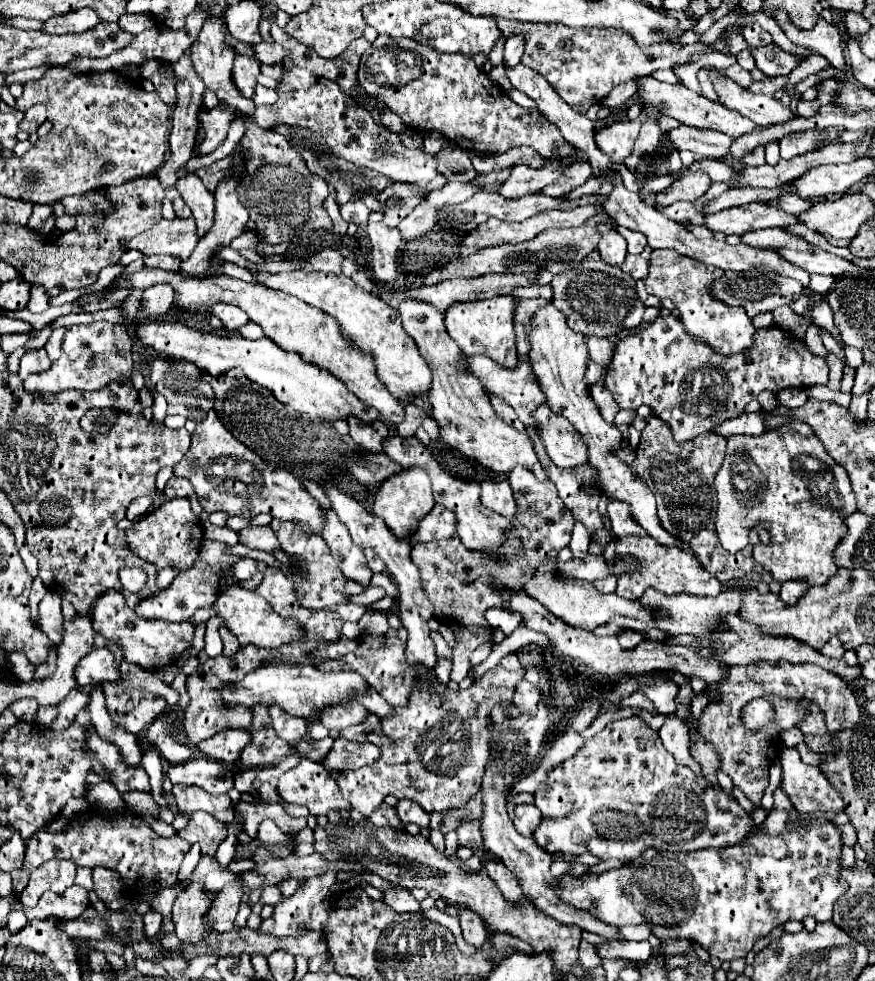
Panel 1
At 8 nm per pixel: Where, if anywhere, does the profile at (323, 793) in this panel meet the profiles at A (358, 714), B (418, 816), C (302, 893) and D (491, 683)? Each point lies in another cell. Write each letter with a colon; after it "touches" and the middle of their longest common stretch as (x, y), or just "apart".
A: apart
B: apart
C: apart
D: touches (341, 792)

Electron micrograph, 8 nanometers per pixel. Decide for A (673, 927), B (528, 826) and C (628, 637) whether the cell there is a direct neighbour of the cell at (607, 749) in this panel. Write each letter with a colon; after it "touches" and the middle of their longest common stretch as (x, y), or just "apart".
A: touches (689, 851)
B: touches (540, 819)
C: apart

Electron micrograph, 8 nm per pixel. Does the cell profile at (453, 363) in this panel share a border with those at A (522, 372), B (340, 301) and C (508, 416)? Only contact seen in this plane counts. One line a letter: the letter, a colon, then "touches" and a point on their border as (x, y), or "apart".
A: touches (474, 375)
B: touches (417, 349)
C: touches (503, 419)

